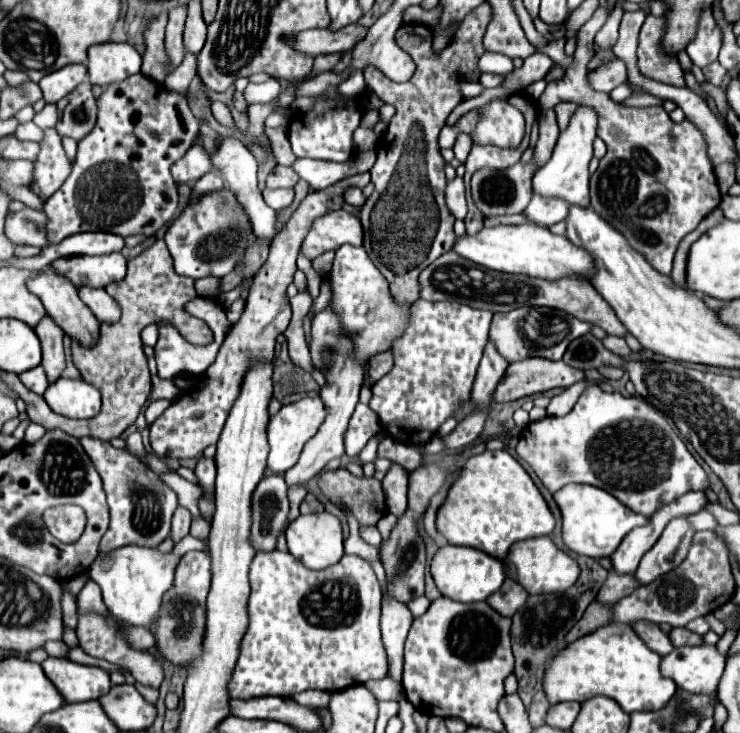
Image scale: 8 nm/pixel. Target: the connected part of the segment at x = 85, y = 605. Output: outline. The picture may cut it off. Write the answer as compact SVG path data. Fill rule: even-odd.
M88 580L88 582L84 584L84 588L76 594L76 604L78 604L78 612L80 612L80 614L96 610L96 612L104 614L104 618L112 618L112 614L108 614L108 608L104 606L100 588L98 588L96 582L92 582L92 580Z

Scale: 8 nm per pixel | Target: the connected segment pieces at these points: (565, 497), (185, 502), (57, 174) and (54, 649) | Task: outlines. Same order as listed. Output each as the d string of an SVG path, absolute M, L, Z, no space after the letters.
M568 484L568 486L560 488L554 494L554 502L558 504L558 508L562 512L562 540L564 540L564 544L572 552L590 556L596 560L610 556L618 548L622 538L628 534L628 530L632 530L636 526L644 526L648 522L646 516L632 512L630 508L626 508L622 502L618 502L606 490L600 490L600 488L588 486L588 484Z
M162 474L160 476L176 494L178 494L178 500L180 500L180 506L188 508L192 512L192 516L200 516L198 512L198 506L196 506L196 500L200 498L202 494L202 488L198 484L192 484L188 480L184 480L182 476L178 474Z
M54 128L44 130L44 140L40 142L40 154L34 162L34 182L32 190L44 198L50 198L70 176L72 160L66 156L60 134Z
M46 642L44 650L48 652L48 656L58 656L58 658L66 658L68 656L68 646L64 642Z

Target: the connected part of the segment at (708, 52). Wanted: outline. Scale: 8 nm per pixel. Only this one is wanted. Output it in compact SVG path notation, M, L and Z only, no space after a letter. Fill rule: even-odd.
M706 8L700 16L700 24L698 24L698 34L692 40L692 44L686 48L690 60L694 66L704 68L708 64L712 64L718 58L720 46L722 46L723 34L718 28L716 20L712 18L712 10Z

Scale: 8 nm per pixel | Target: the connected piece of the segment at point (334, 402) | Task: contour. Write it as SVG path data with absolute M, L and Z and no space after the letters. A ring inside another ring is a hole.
M332 304L324 310L320 310L312 320L312 332L310 332L310 356L316 370L320 370L326 378L326 384L320 386L320 398L324 400L328 408L328 418L320 426L318 434L304 446L300 460L284 474L286 484L304 484L312 476L316 476L332 458L344 456L344 432L348 428L348 420L354 412L354 406L358 404L358 394L364 384L366 374L366 362L352 362L348 358L348 334L340 330L340 318L336 318L336 312L332 310Z

